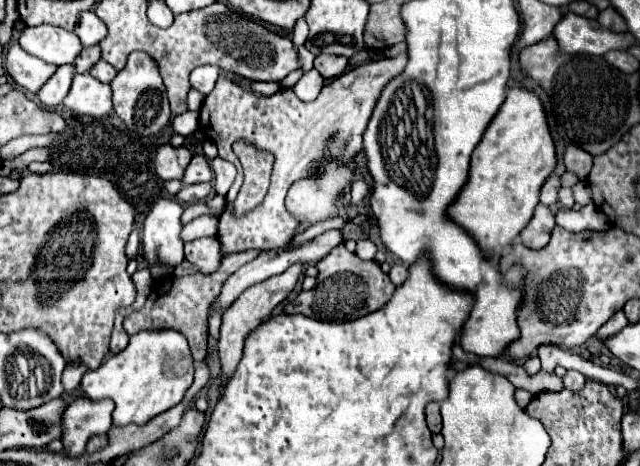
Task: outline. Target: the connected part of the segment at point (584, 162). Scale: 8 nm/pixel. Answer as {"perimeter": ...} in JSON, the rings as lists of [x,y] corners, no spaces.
{"perimeter":[[[567,146],[563,152],[563,164],[569,172],[577,174],[579,180],[587,180],[591,166],[593,166],[593,156],[585,154],[585,150],[577,146]]]}

